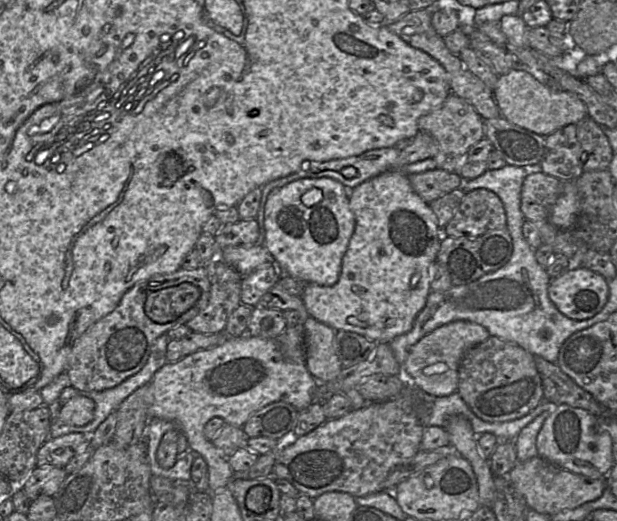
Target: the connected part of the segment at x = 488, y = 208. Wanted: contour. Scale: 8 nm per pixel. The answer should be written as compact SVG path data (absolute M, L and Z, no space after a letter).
M485 188L465 193L462 202L448 224L443 227L443 236L476 238L484 233L506 227L506 214L500 198Z

